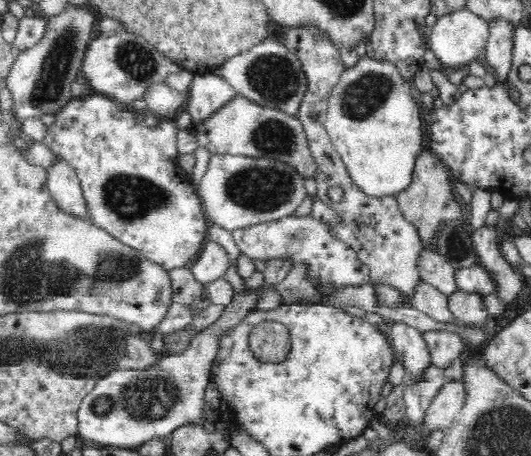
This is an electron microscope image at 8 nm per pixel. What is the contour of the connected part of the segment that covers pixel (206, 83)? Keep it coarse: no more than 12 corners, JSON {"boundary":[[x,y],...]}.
{"boundary":[[213,71],[194,74],[186,108],[195,131],[237,94]]}

